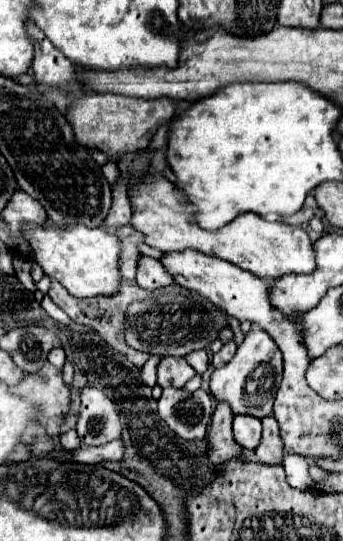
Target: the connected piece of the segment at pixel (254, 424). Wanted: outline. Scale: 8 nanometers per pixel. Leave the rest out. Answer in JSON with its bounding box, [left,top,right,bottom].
[234,414,262,450]

